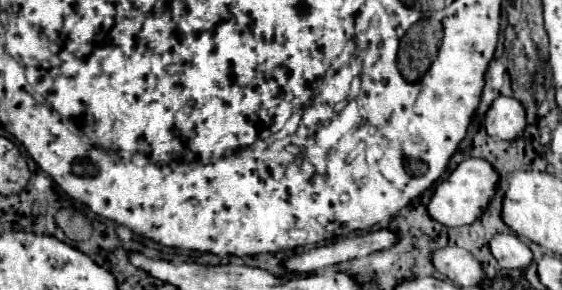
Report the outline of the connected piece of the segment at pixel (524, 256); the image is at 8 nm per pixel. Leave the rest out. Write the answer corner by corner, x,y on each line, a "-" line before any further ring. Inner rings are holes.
498,233
492,239
490,249
500,263
500,269
526,269
534,263
532,251
516,235

